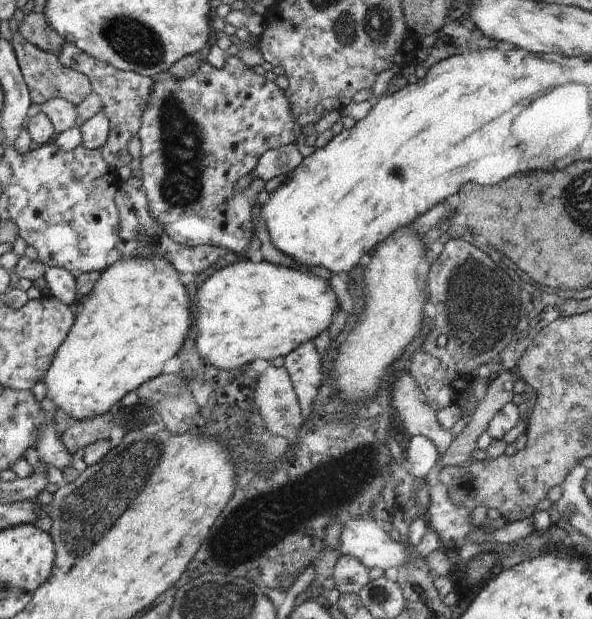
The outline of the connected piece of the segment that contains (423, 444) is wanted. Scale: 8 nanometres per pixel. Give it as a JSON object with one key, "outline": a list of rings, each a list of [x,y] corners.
{"outline":[[[410,436],[405,447],[405,459],[408,470],[413,477],[425,478],[433,469],[439,455],[435,444],[427,436]]]}

